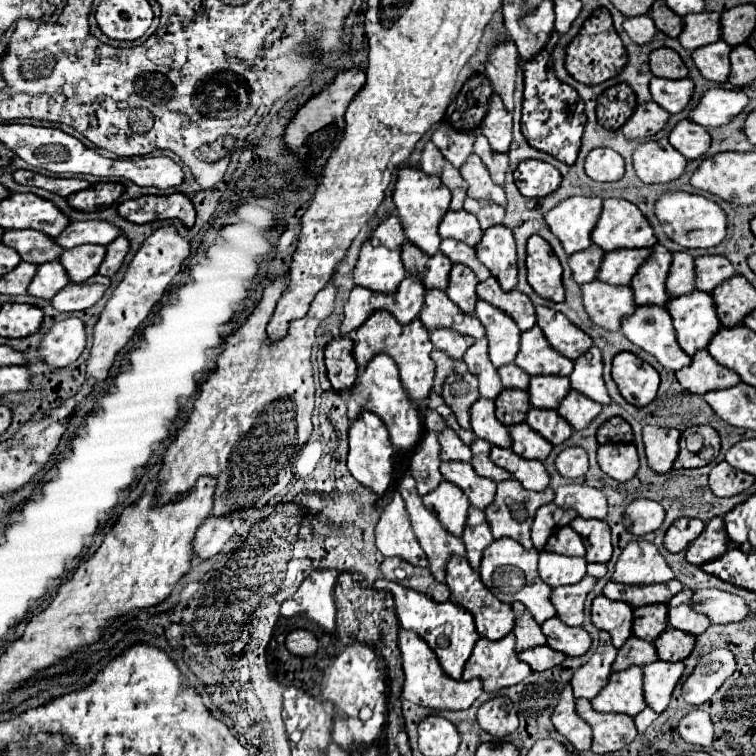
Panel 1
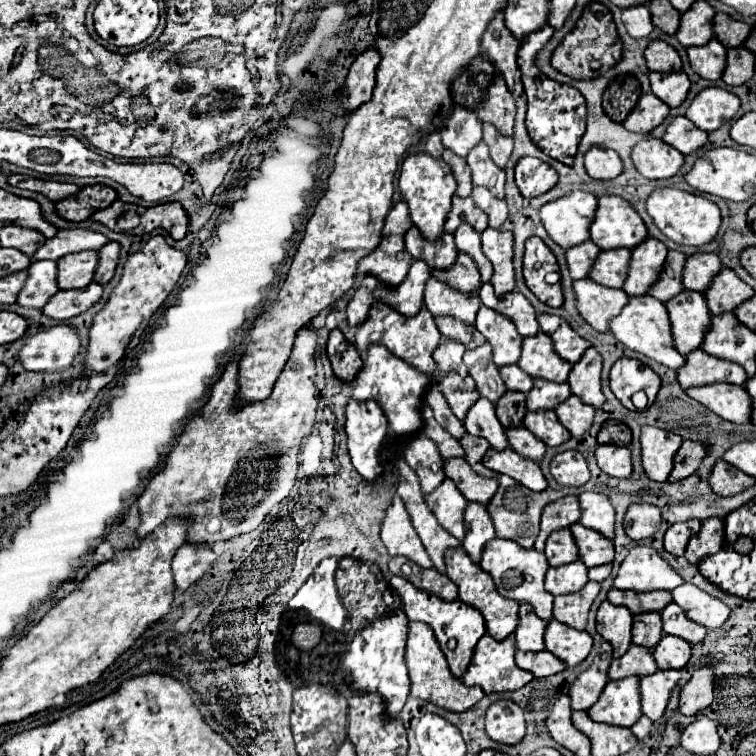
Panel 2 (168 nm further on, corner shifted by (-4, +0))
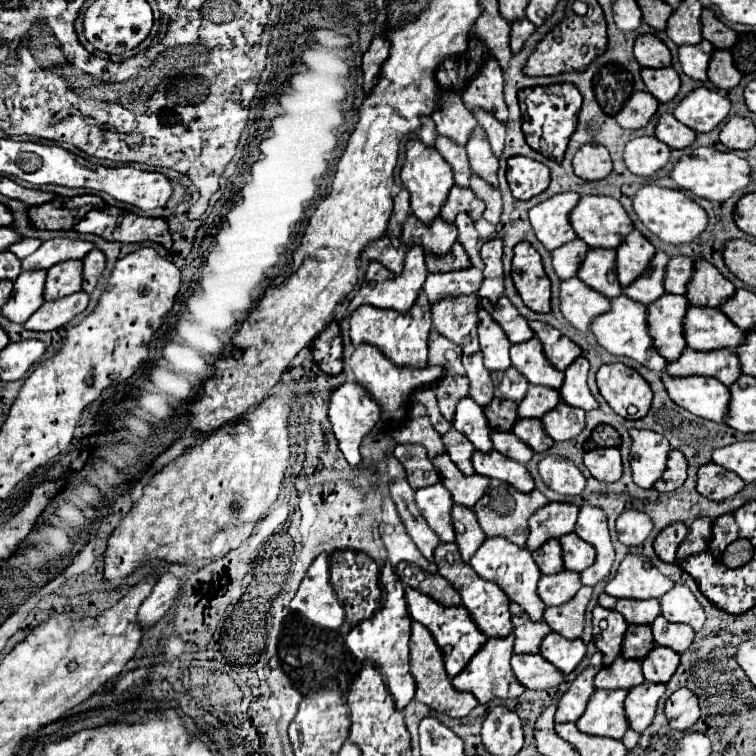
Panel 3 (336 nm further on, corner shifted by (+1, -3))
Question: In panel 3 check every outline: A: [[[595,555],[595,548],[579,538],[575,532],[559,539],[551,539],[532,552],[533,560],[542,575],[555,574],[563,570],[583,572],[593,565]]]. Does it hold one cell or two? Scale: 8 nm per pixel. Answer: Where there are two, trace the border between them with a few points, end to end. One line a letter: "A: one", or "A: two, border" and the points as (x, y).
A: two, border (558, 539), (561, 554), (564, 569)

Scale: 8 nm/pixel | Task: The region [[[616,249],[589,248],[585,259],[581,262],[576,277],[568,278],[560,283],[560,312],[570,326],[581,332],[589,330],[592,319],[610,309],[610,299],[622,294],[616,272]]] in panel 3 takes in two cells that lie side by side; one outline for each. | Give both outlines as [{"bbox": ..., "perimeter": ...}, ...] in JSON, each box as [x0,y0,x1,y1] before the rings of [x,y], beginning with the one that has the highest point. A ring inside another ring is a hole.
[{"bbox":[576,248,622,299],"perimeter":[[[589,248],[581,262],[576,277],[579,277],[589,288],[600,292],[607,299],[622,294],[616,272],[616,249]]]},{"bbox":[560,277,610,332],"perimeter":[[[579,277],[560,283],[560,312],[570,326],[581,332],[589,330],[592,319],[610,309],[610,299],[586,286]]]}]

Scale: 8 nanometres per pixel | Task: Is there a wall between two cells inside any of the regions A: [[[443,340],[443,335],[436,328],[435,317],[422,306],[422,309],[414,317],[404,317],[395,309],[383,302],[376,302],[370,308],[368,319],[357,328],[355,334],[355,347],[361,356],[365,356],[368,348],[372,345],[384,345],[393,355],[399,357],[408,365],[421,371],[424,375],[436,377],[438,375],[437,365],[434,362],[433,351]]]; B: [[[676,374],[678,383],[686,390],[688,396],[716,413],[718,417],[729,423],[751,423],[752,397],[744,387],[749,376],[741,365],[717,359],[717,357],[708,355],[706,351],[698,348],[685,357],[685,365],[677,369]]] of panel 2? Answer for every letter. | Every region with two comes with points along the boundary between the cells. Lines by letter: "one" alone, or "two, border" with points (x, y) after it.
A: one
B: two, border (743, 385), (722, 381), (684, 389)

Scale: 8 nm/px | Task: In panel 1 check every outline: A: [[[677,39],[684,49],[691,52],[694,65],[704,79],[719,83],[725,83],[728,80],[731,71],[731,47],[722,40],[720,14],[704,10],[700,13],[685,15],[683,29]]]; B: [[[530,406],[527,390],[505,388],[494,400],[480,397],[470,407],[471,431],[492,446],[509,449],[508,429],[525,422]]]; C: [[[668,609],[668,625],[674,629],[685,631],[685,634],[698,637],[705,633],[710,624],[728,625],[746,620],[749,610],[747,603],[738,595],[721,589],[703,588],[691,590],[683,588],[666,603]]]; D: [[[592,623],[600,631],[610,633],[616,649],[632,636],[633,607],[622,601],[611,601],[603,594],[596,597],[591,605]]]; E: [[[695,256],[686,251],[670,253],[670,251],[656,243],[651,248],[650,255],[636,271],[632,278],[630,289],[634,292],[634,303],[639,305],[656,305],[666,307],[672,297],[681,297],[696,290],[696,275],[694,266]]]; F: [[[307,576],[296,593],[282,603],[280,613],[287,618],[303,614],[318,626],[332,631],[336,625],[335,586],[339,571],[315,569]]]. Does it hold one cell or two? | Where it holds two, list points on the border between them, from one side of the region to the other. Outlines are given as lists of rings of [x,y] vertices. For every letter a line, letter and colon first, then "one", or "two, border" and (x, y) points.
A: two, border (721, 38), (699, 46), (691, 52)
B: two, border (494, 400), (495, 416), (508, 428)
C: two, border (693, 590), (689, 596), (691, 608), (708, 618), (711, 623)
D: one
E: two, border (673, 253), (664, 284), (667, 295), (670, 298)
F: one

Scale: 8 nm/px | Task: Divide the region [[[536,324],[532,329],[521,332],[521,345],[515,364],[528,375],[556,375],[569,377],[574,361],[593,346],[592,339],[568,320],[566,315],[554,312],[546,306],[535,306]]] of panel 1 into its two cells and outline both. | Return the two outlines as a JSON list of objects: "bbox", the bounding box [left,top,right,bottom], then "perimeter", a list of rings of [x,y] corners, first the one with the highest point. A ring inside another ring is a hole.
[{"bbox":[535,306,593,362],"perimeter":[[[535,306],[536,324],[557,353],[572,362],[593,346],[592,339],[568,320],[566,315],[546,306]]]},{"bbox":[515,325,574,377],"perimeter":[[[538,325],[521,332],[521,345],[515,357],[515,364],[531,376],[569,377],[574,369],[574,362],[551,347]]]}]

